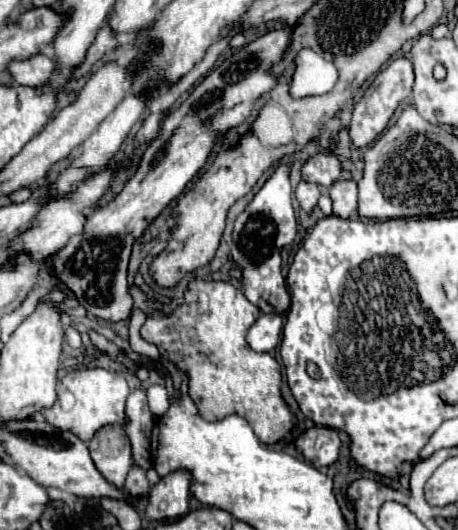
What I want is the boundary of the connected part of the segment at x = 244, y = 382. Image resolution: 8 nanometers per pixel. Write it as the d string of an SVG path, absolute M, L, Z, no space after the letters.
M199 282L199 290L205 290L209 294L209 308L207 312L197 310L197 288L191 288L185 292L185 304L179 306L171 316L153 314L147 318L147 322L141 326L143 340L155 344L157 348L163 346L169 350L169 358L175 360L183 370L189 372L189 396L197 402L199 414L209 420L217 422L221 418L227 418L231 414L239 414L249 422L257 438L265 444L275 444L283 440L293 428L297 428L299 420L287 406L287 402L281 396L281 370L279 362L271 354L259 354L249 348L245 342L245 334L249 326L259 318L257 306L253 306L233 284L229 282Z

